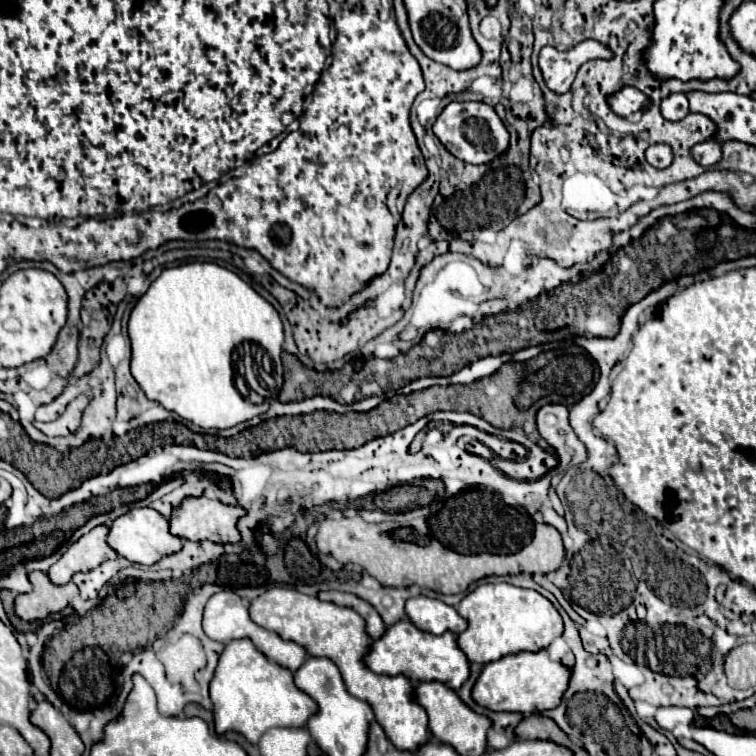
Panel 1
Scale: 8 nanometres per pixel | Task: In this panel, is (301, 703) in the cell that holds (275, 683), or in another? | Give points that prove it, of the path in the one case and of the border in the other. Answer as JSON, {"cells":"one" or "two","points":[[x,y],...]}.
{"cells":"one","points":[[287,697]]}

